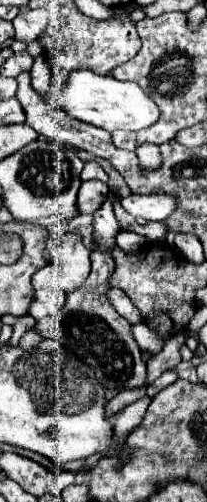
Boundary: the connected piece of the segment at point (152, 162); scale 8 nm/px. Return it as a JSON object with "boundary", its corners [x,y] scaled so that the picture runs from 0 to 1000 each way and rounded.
{"boundary":[[[686,287],[667,299],[657,299],[676,323],[696,335],[763,335],[773,327],[773,299],[763,291],[744,287]]]}

